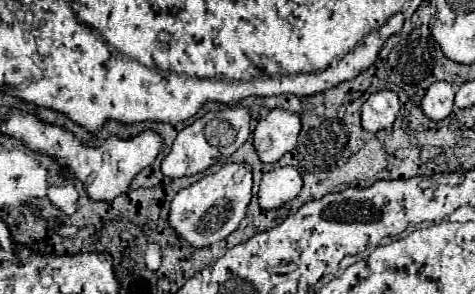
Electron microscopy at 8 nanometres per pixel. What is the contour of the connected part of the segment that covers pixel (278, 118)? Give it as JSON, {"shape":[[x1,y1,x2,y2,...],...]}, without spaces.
{"shape":[[270,110,264,120,258,122,254,130,254,148,262,162,276,162,286,152,296,146,302,120,298,112,290,110]]}

